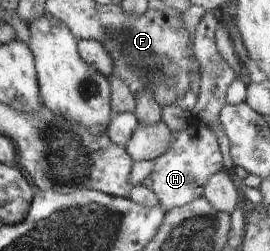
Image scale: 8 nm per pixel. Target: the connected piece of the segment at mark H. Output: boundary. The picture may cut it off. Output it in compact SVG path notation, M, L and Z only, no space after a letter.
M191 114L186 120L186 128L171 132L171 136L170 148L153 160L154 166L149 174L152 179L151 189L165 211L186 206L192 200L200 198L204 194L204 186L208 179L223 169L222 160L224 160L218 146L217 135L198 118L198 115Z

